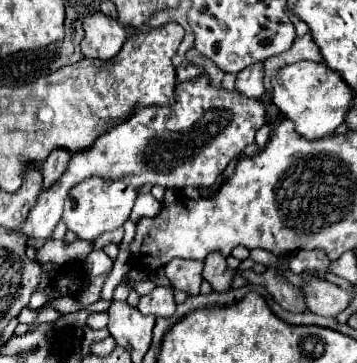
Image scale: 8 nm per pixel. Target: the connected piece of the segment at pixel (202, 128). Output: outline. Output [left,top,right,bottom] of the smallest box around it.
[19,74,267,238]

